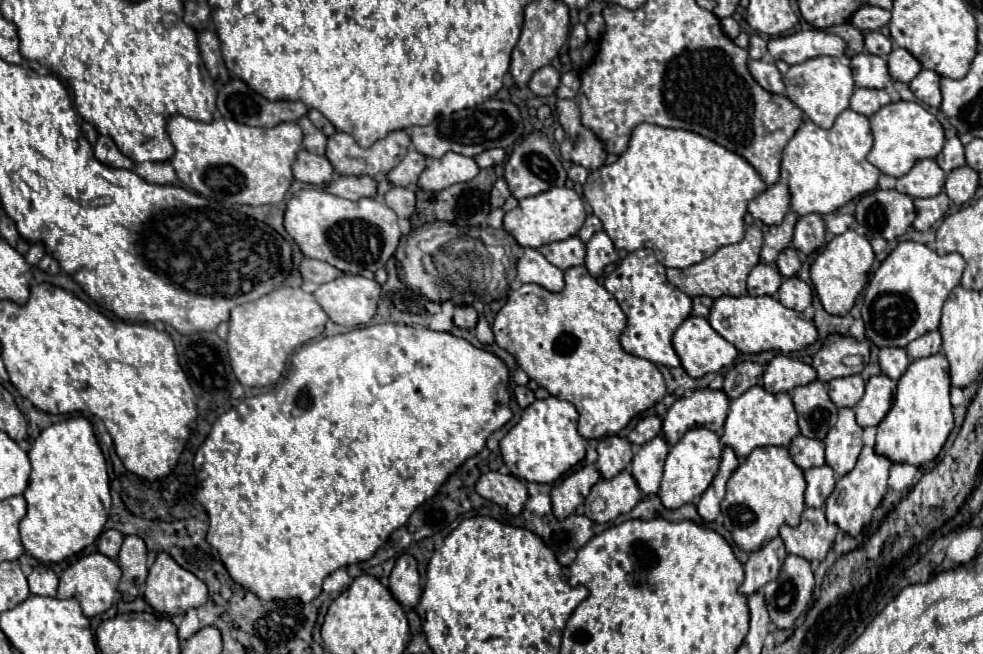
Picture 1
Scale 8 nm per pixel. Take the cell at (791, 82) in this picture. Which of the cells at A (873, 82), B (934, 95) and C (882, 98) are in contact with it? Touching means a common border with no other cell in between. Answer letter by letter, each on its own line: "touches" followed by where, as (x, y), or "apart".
A: touches (852, 73)
B: apart
C: touches (850, 97)

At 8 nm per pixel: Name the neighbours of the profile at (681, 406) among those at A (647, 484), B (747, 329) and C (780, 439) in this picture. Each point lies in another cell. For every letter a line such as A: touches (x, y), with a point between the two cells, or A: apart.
A: touches (665, 440)
B: apart
C: touches (726, 415)

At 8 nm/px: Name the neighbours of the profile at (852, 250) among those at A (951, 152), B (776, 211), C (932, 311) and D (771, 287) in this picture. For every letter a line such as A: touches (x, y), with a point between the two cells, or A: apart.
A: apart
B: apart
C: touches (866, 285)
D: apart

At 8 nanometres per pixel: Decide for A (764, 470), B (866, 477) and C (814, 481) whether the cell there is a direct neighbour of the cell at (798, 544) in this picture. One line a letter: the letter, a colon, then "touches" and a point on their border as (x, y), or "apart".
A: touches (792, 526)
B: touches (828, 521)
C: touches (814, 507)

